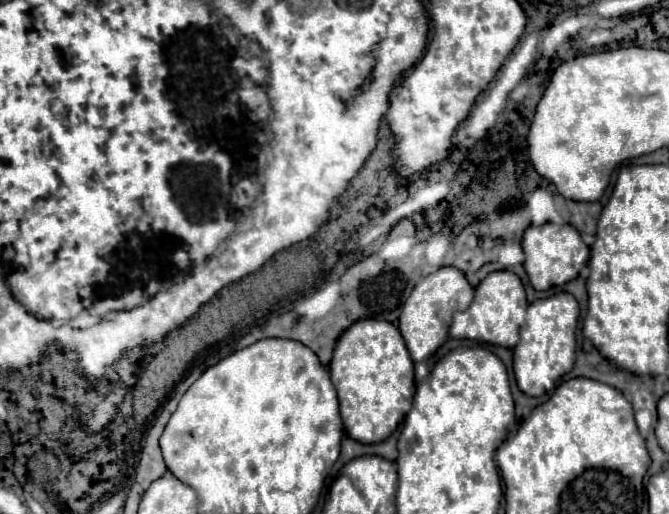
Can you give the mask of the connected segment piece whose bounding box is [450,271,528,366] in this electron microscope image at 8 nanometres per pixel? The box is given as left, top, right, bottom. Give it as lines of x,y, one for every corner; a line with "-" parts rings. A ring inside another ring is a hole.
494,271
494,273
490,273
478,287
476,287
476,293
474,293
474,301
472,301
472,305
464,311
464,313
454,313
454,319
452,319
452,325
450,325
450,335
452,337
456,337
456,339
472,339
472,341
478,341
478,343
490,343
490,345
500,345
500,347
508,347
508,349
512,350
513,353
513,366
514,366
514,345
518,343
518,333
520,333
520,327
522,327
522,323
524,323
524,315
526,315
526,307
528,307
528,301
526,301
526,293
524,293
524,287
522,287
522,281
520,281
520,277
516,275
516,273
512,273
512,271

